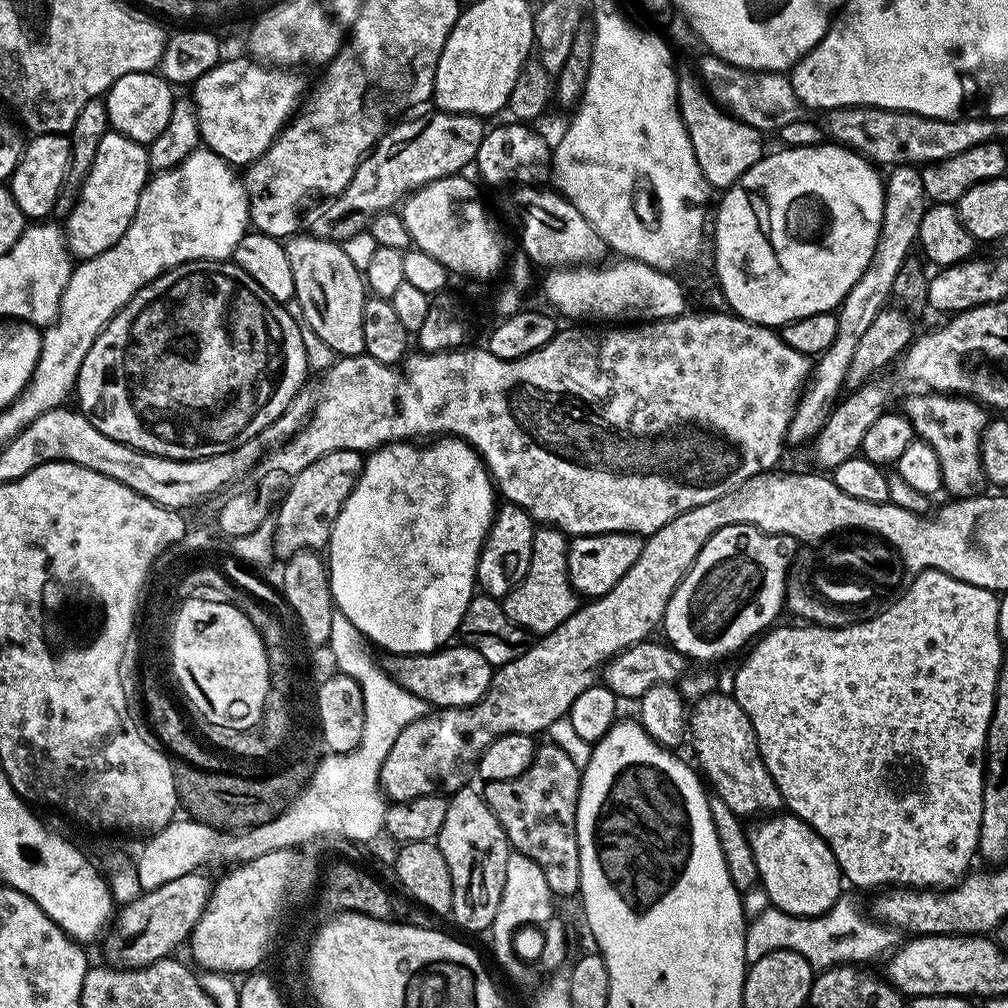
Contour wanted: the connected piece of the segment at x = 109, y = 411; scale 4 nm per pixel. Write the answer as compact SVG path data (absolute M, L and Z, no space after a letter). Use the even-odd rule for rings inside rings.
M195 260L189 264L183 264L177 268L171 268L169 272L164 272L156 280L152 280L142 290L138 290L138 294L131 300L126 307L120 309L116 316L106 327L96 335L94 346L90 346L90 350L86 354L86 358L82 362L80 372L76 376L74 385L74 400L78 403L79 411L83 412L86 419L93 424L102 434L106 434L107 438L112 438L114 442L124 443L128 447L136 448L138 451L149 452L150 455L158 455L158 436L150 434L146 428L142 428L136 420L136 416L132 414L128 402L126 402L126 392L124 392L124 382L122 382L122 354L134 354L134 356L142 356L142 360L152 360L152 362L186 362L186 366L198 366L200 370L200 438L198 438L198 459L210 458L212 455L226 454L232 452L243 443L249 442L250 439L259 434L260 431L266 430L272 422L274 422L288 406L301 389L305 387L304 379L310 376L308 369L306 350L303 349L302 338L298 326L291 320L286 310L275 302L269 302L259 291L257 291L256 283L247 276L234 262L215 262L213 260ZM208 372L212 372L210 376L216 378L212 382L216 382L216 392L230 392L226 386L232 388L232 392L236 394L220 394L222 400L218 400L218 406L214 402L214 414L216 418L212 418L212 426L210 426L210 436L202 436L202 378L204 378L204 394L206 394L206 376Z

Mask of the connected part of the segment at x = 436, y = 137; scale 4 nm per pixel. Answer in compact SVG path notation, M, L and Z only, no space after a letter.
M433 111L433 116L420 116L417 120L408 120L400 124L384 141L377 143L372 151L361 160L354 178L350 178L350 186L346 186L339 196L331 201L332 204L324 212L324 217L317 222L314 228L315 235L321 240L331 242L345 242L351 236L356 236L360 231L367 229L369 218L392 209L403 201L409 192L417 192L435 180L447 176L455 176L465 171L464 167L471 165L476 159L476 151L482 142L486 131L486 124L481 117L463 116L457 112Z

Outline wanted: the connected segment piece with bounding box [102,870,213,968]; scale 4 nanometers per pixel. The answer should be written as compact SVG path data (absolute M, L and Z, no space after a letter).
M197 870L190 874L182 874L182 878L174 878L174 882L166 882L166 886L158 886L141 891L140 897L134 902L123 905L115 913L110 924L110 931L103 937L104 956L109 965L117 968L144 968L159 960L171 957L172 950L182 941L191 937L202 910L208 905L212 893L213 881L203 876L203 871Z

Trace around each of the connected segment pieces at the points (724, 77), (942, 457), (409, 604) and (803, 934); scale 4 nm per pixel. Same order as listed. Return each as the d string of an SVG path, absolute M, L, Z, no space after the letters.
M711 54L697 62L699 83L708 96L724 111L746 126L757 128L761 134L775 133L786 122L794 122L805 115L806 109L792 90L792 81L782 72L746 70Z
M943 394L910 396L903 404L903 415L911 422L913 433L932 447L934 454L938 454L944 479L943 491L949 492L949 497L952 498L977 495L981 491L980 484L985 483L980 444L990 423L990 416L984 405L963 396Z
M436 438L431 442L425 443L421 446L416 442L401 442L399 444L385 444L383 448L377 448L365 459L364 469L362 474L358 478L358 482L354 486L354 490L346 498L346 502L342 506L342 510L338 514L338 518L334 522L334 526L330 530L330 538L326 545L326 567L328 569L328 581L330 582L330 590L332 591L332 603L335 611L340 612L345 618L351 622L356 629L364 637L365 641L377 644L380 648L385 648L383 651L388 654L423 654L426 652L437 651L449 643L448 640L451 636L455 637L460 630L460 623L462 618L466 614L466 606L471 602L474 595L474 589L477 587L476 582L476 567L478 566L478 558L480 557L480 551L484 545L484 539L488 536L488 531L492 525L492 520L496 516L496 510L498 507L498 493L492 483L492 478L488 474L487 468L484 466L484 461L481 460L480 455L472 449L471 446L464 440L457 440L455 438Z
M842 894L830 910L818 916L790 915L769 906L753 917L745 929L744 959L752 963L774 950L792 949L802 954L815 971L821 972L842 963L866 964L874 957L885 957L897 947L897 931L865 916L848 894Z

